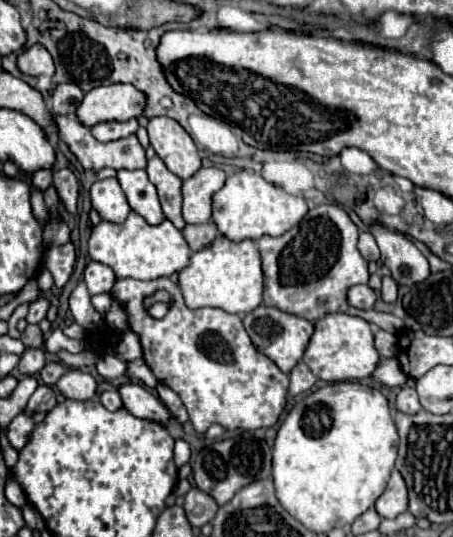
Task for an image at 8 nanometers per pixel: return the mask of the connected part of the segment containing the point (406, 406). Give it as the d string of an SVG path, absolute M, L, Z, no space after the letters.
M402 386L402 390L398 392L398 398L396 398L396 408L404 414L416 414L420 412L420 402L418 402L418 394L414 388L408 388L408 386Z

